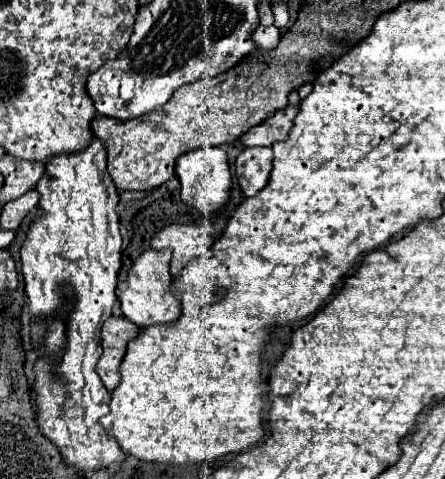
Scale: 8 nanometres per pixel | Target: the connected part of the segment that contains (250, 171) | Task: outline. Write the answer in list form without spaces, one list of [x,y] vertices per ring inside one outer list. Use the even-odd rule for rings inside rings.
[[[250,147],[244,149],[236,159],[236,177],[246,197],[254,197],[268,183],[272,173],[272,149],[270,147]]]

